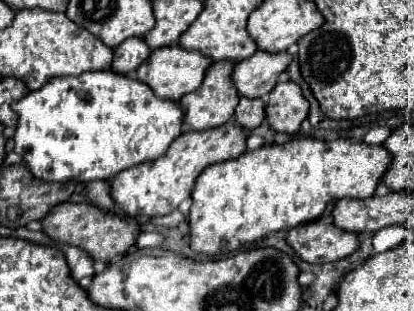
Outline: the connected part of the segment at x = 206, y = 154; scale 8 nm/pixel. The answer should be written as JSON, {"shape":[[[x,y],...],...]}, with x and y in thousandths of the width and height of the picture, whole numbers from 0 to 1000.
{"shape":[[[565,383],[541,395],[536,408],[512,408],[493,421],[449,421],[440,428],[411,479],[372,511],[372,518],[348,518],[329,537],[300,543],[285,556],[266,588],[271,588],[271,627],[295,666],[295,678],[314,698],[357,711],[367,698],[406,691],[430,659],[464,627],[469,588],[478,563],[517,524],[536,524],[551,511],[570,511],[594,486],[594,415],[570,402]]]}

